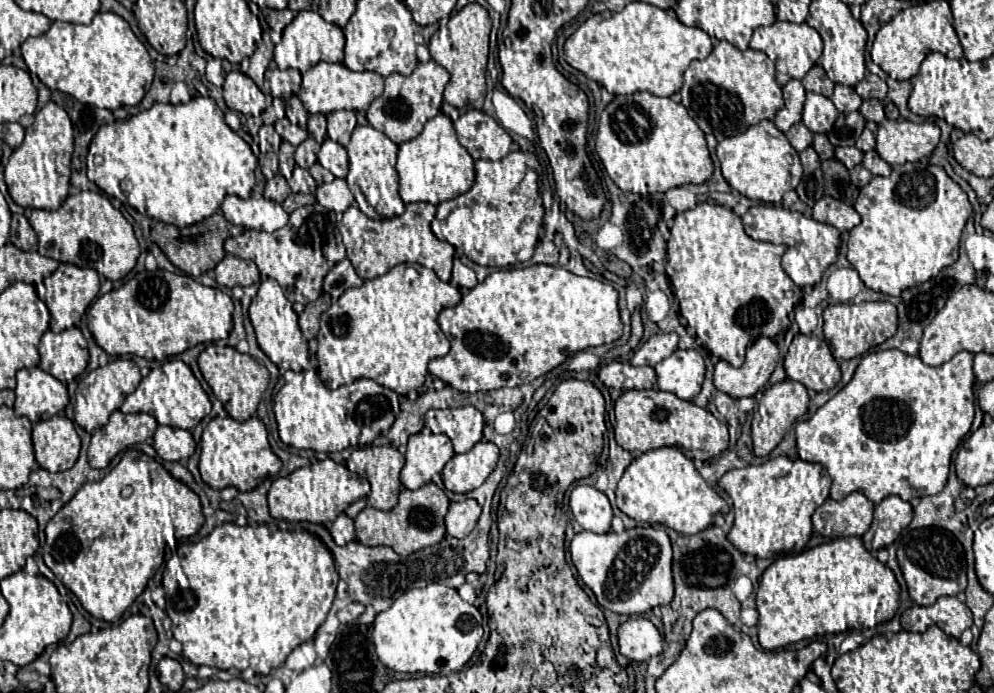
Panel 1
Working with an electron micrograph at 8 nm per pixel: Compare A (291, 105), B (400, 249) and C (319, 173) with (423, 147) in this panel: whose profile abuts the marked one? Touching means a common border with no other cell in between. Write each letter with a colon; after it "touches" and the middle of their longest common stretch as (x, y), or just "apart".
A: apart
B: touches (421, 201)
C: apart

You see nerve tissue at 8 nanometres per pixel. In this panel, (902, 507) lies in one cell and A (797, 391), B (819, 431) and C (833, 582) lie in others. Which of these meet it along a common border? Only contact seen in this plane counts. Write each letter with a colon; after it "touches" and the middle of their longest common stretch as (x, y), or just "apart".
A: apart
B: touches (891, 495)
C: touches (866, 547)

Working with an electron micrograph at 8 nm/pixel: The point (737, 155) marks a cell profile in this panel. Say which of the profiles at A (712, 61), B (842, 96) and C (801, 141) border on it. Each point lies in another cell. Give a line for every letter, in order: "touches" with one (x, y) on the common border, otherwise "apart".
A: touches (746, 129)
B: apart
C: touches (790, 143)

